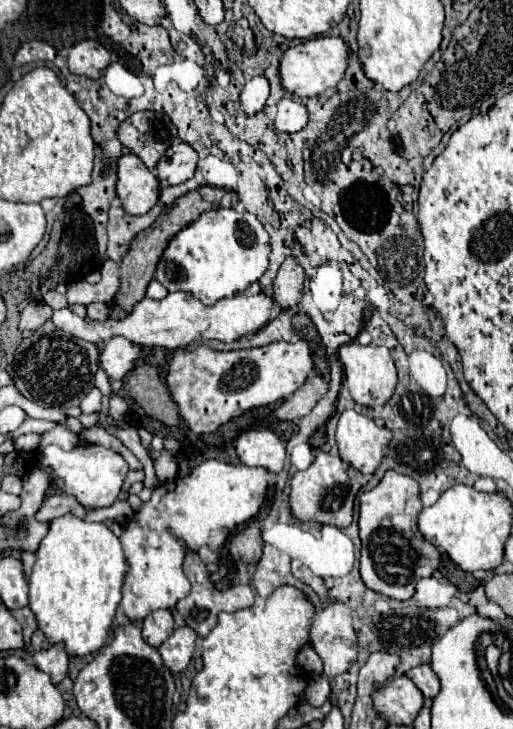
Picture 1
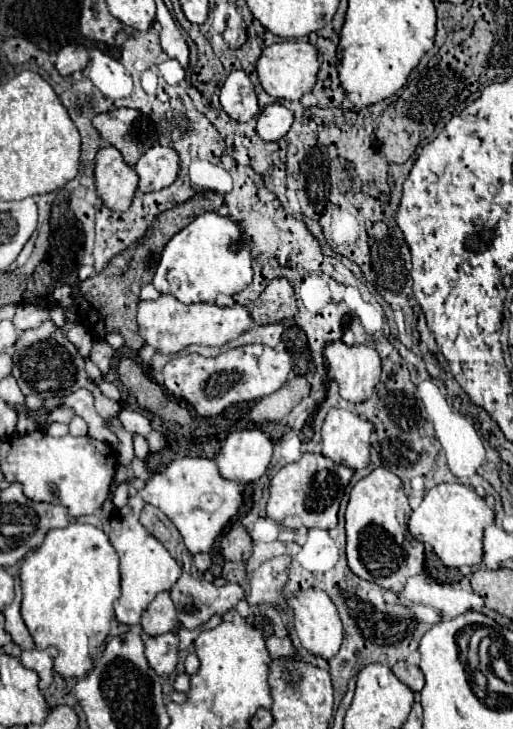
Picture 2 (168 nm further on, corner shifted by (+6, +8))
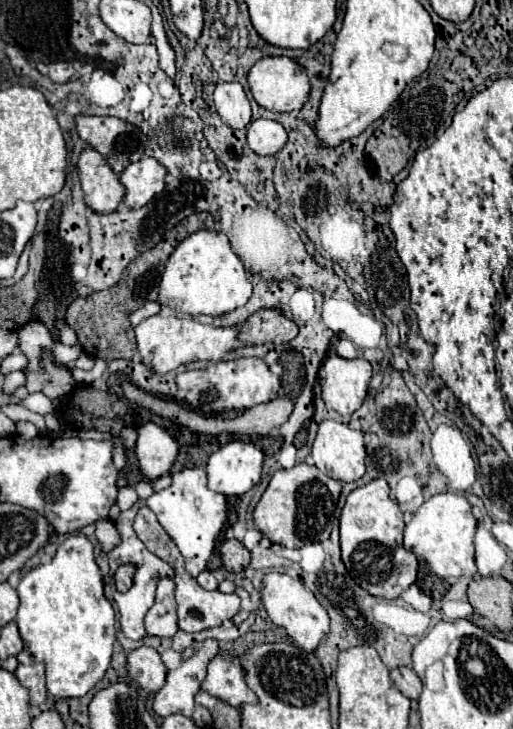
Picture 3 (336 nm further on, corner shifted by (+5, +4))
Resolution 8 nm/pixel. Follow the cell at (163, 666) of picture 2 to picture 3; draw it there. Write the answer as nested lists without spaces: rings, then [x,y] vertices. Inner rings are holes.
[[[140,647],[130,651],[126,659],[126,671],[128,679],[148,693],[160,691],[166,681],[166,669],[160,661],[158,651],[152,647]]]

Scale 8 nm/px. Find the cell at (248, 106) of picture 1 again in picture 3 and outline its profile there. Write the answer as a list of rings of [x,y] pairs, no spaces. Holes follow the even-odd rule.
[[[218,83],[214,91],[214,105],[218,115],[232,129],[244,129],[250,119],[250,103],[240,83]]]

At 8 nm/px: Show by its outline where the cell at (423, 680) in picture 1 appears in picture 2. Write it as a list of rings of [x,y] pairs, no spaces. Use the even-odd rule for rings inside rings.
[[[399,661],[393,665],[393,673],[411,689],[411,691],[421,691],[425,685],[425,675],[417,665],[409,665],[407,661]]]

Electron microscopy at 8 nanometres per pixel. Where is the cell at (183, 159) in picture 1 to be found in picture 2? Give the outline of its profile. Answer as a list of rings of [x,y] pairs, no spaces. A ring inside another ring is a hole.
[[[153,145],[135,163],[141,191],[159,191],[169,187],[179,173],[179,153],[173,147]]]

